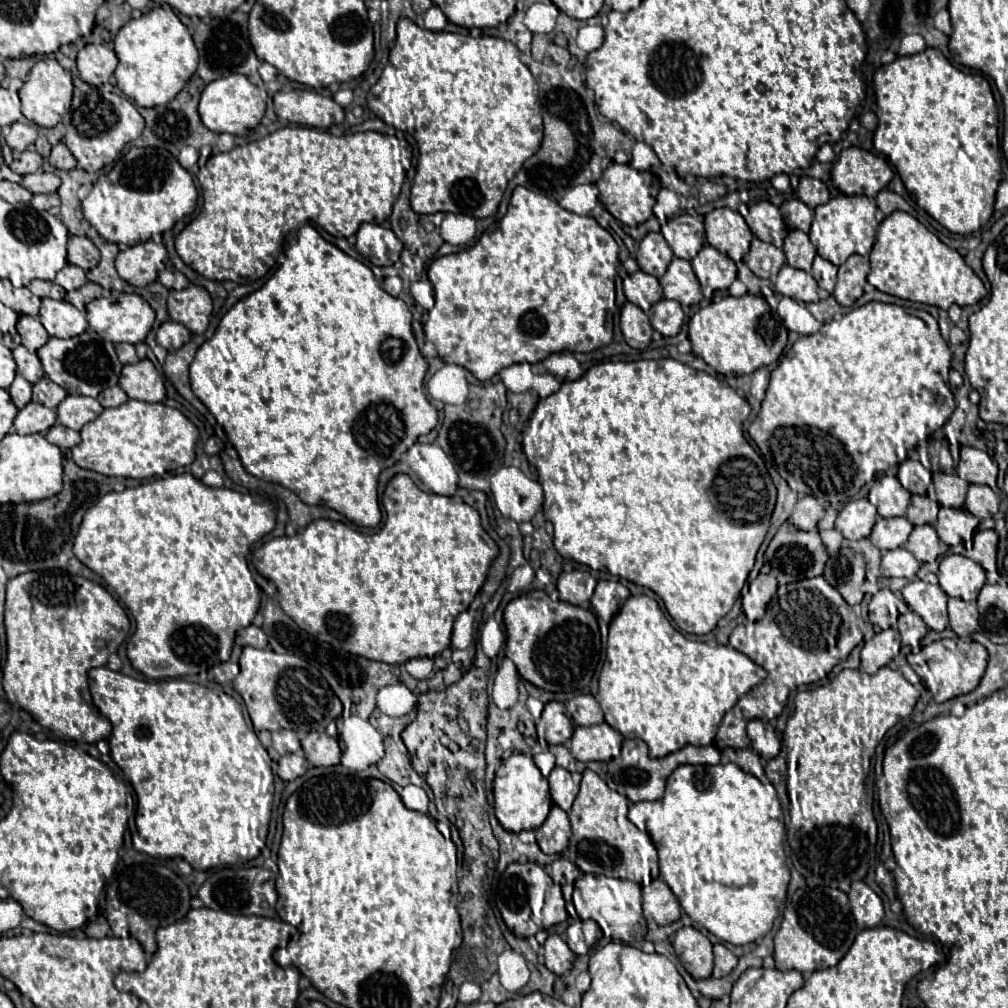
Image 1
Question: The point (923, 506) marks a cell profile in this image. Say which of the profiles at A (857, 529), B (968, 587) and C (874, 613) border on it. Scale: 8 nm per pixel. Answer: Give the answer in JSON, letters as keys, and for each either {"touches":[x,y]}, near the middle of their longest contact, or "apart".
{"A":"apart","B":"apart","C":"apart"}

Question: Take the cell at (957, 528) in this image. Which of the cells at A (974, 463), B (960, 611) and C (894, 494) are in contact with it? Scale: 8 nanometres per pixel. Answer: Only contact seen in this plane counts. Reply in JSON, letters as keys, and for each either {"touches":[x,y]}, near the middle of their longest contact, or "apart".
{"A":"apart","B":"apart","C":"apart"}

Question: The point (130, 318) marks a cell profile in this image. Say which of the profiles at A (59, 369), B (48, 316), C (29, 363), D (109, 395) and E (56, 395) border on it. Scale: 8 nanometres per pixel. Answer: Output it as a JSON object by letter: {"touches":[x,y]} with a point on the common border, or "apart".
{"A":{"touches":[101,336]},"B":{"touches":[87,319]},"C":"apart","D":"apart","E":"apart"}

